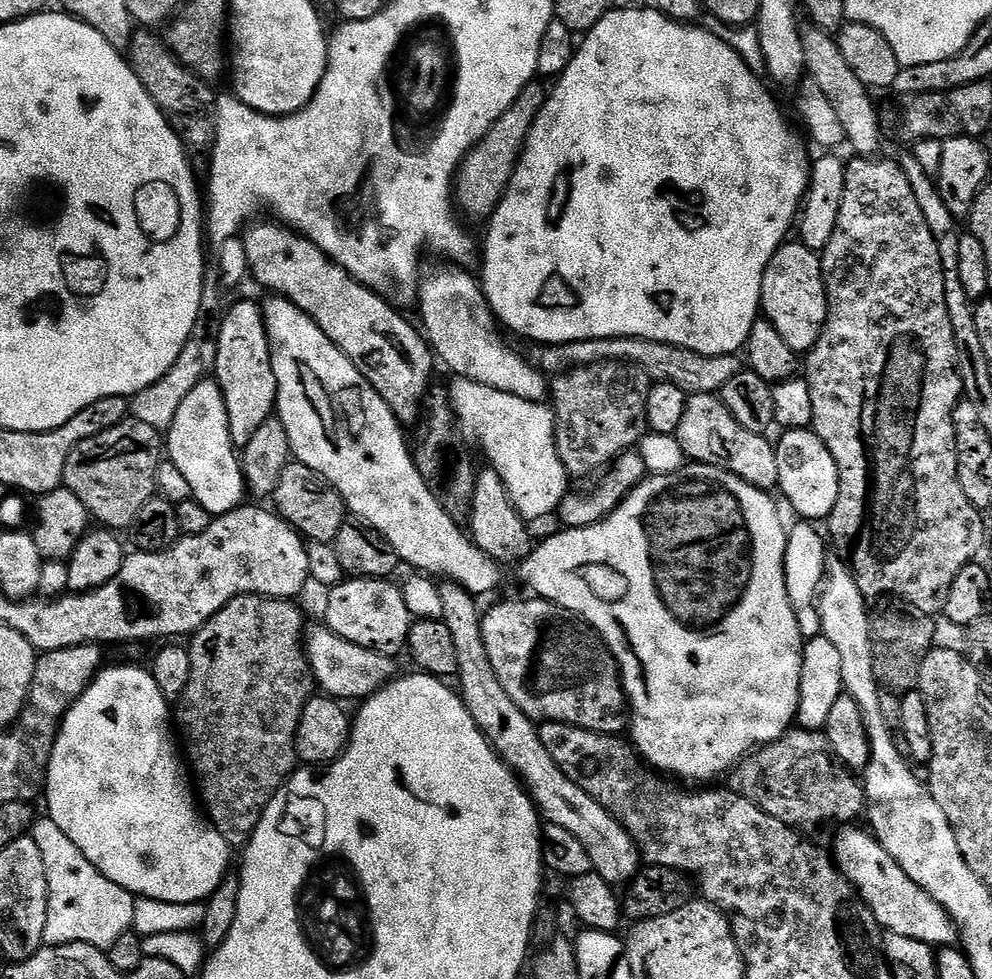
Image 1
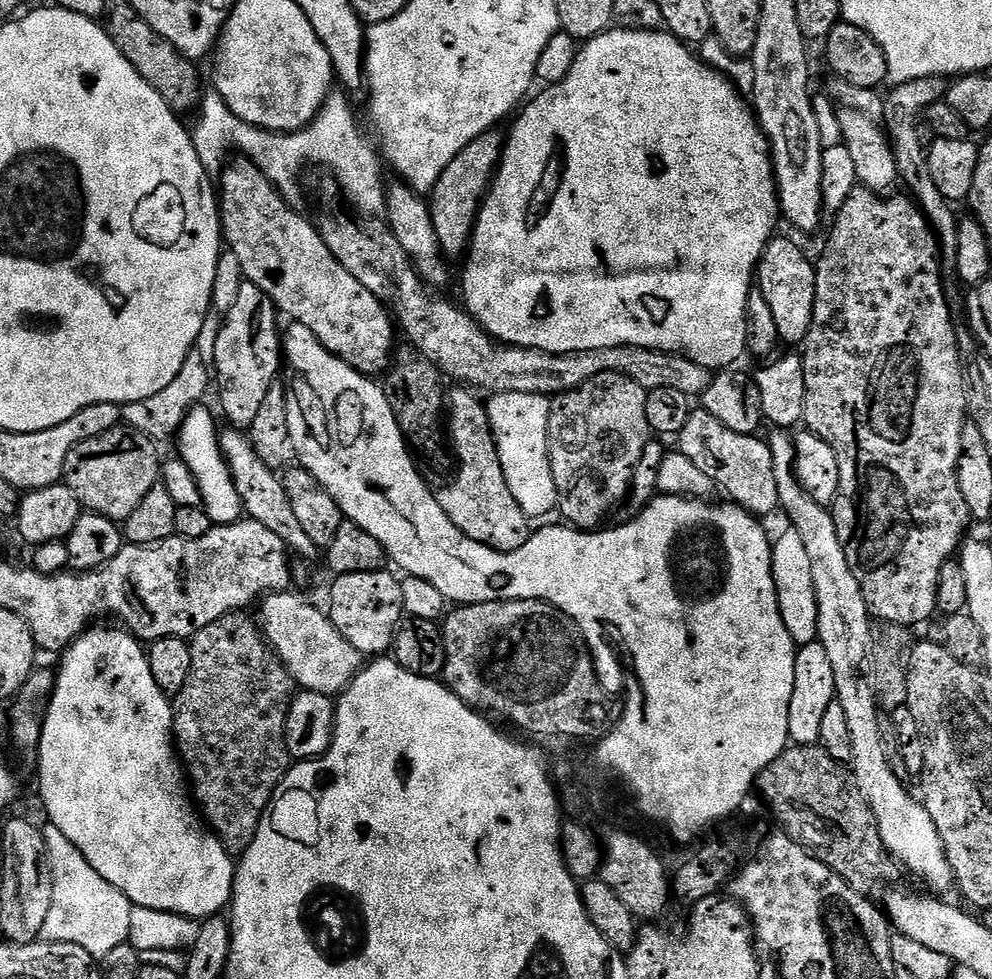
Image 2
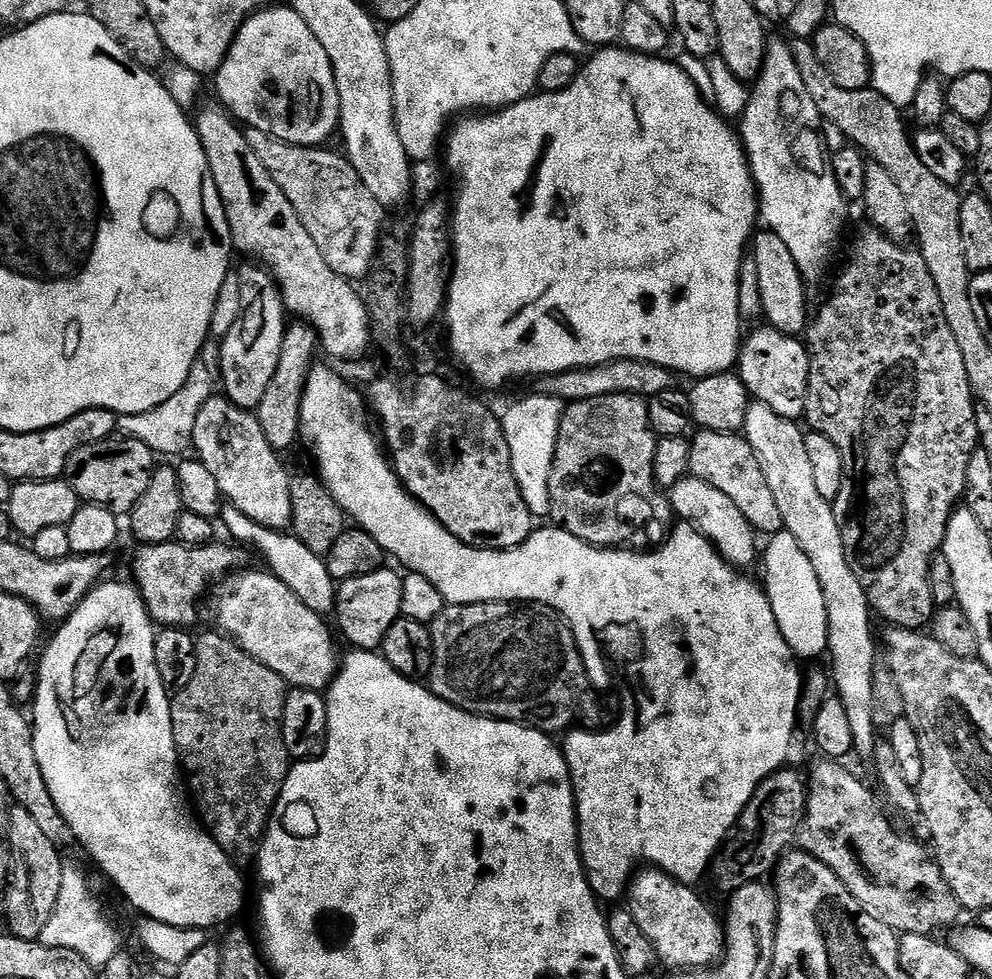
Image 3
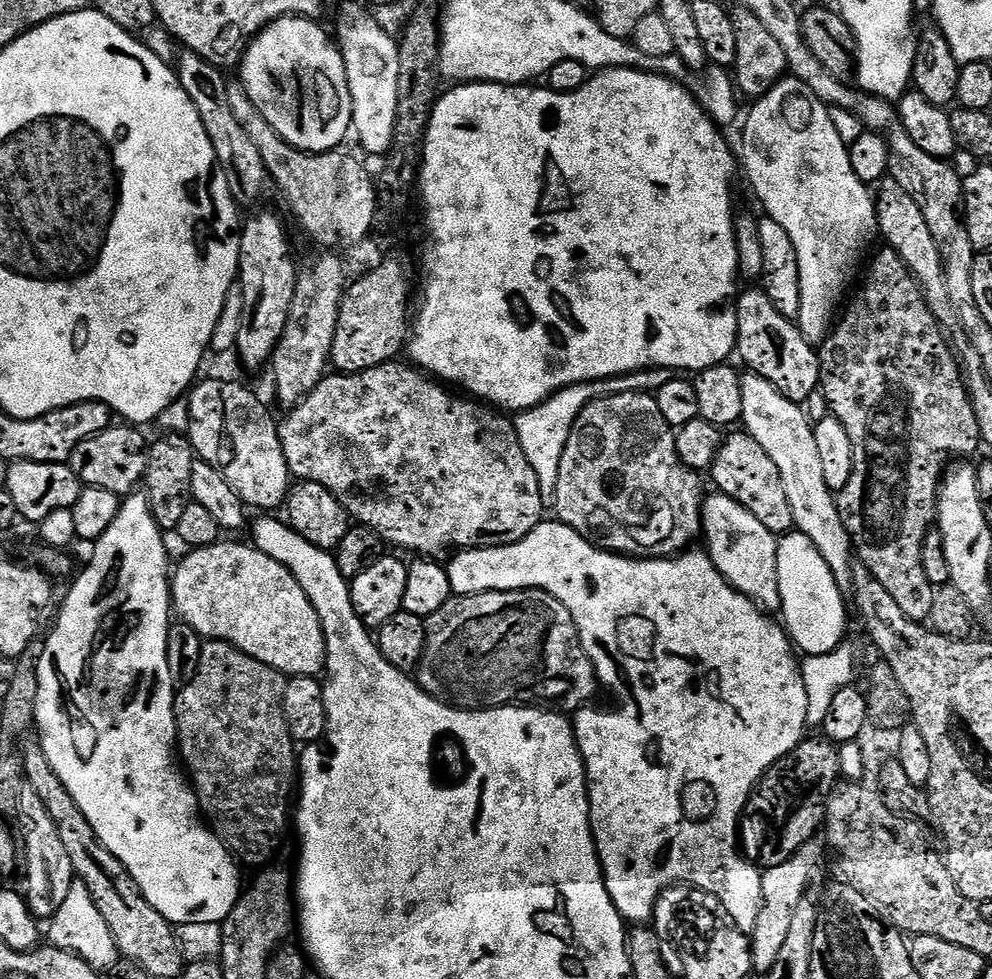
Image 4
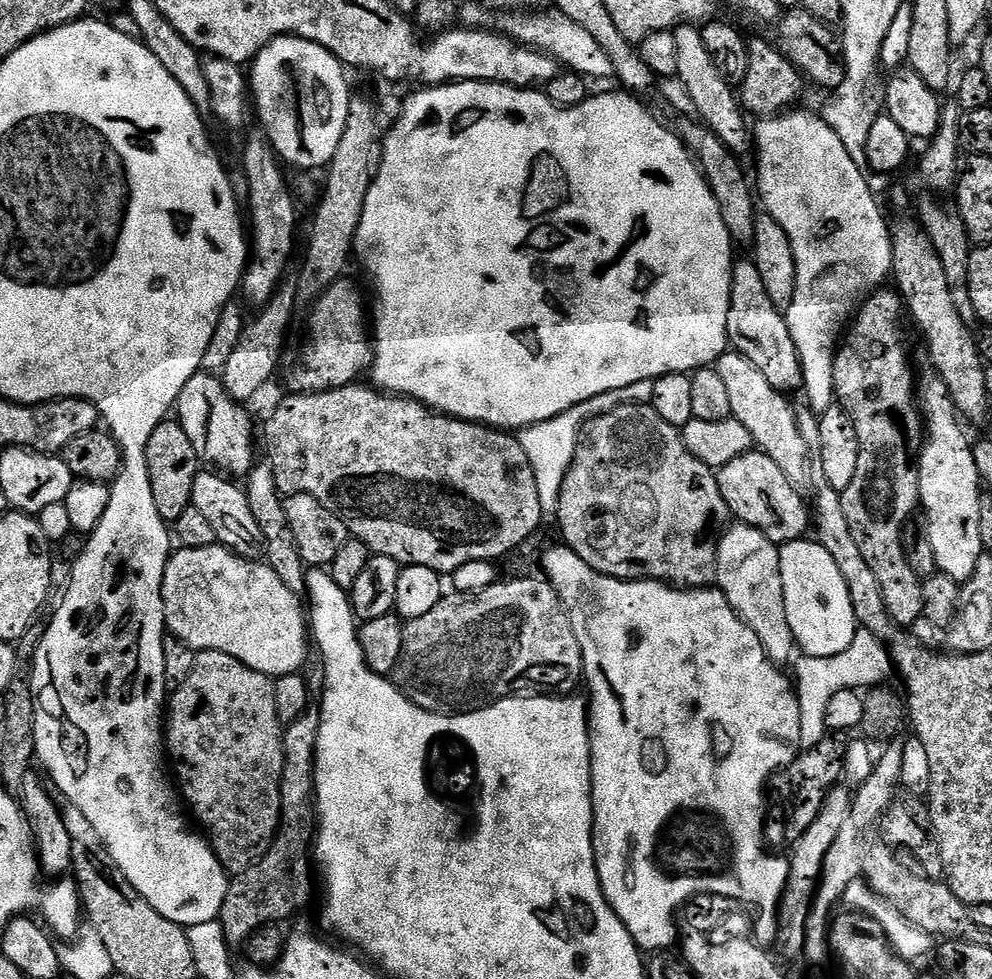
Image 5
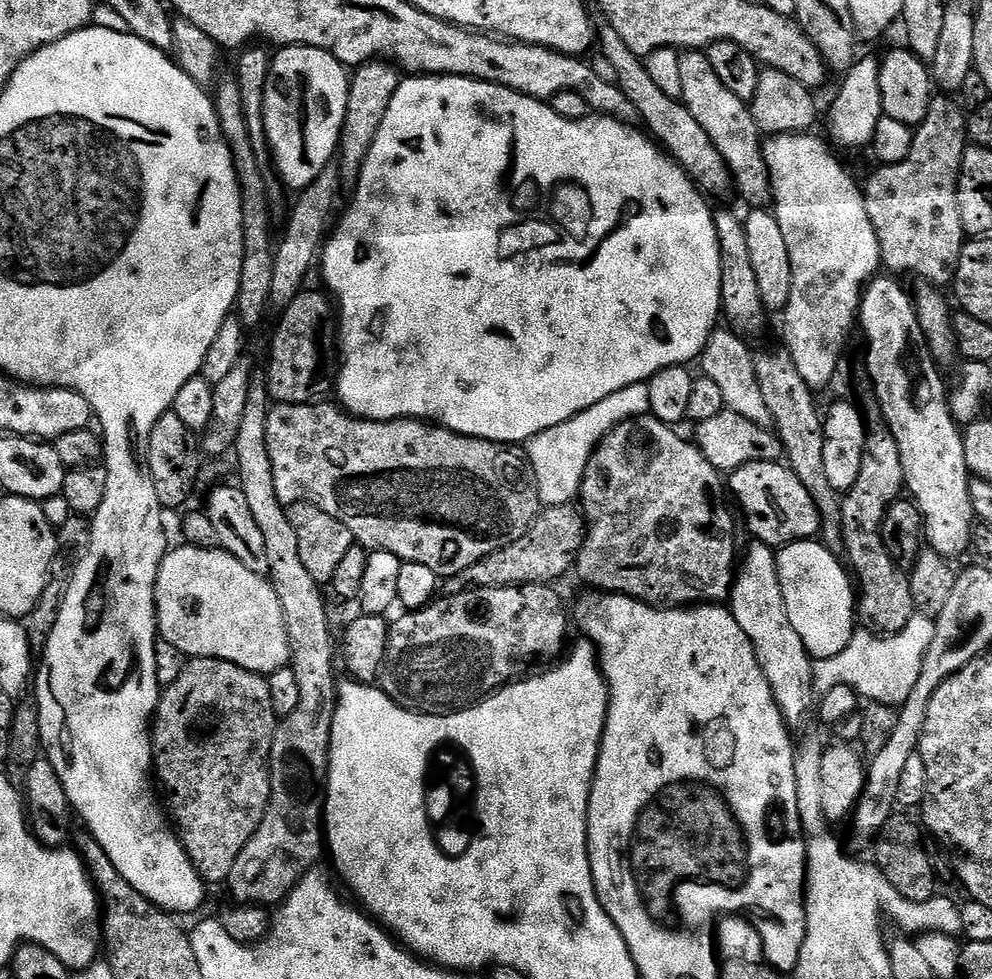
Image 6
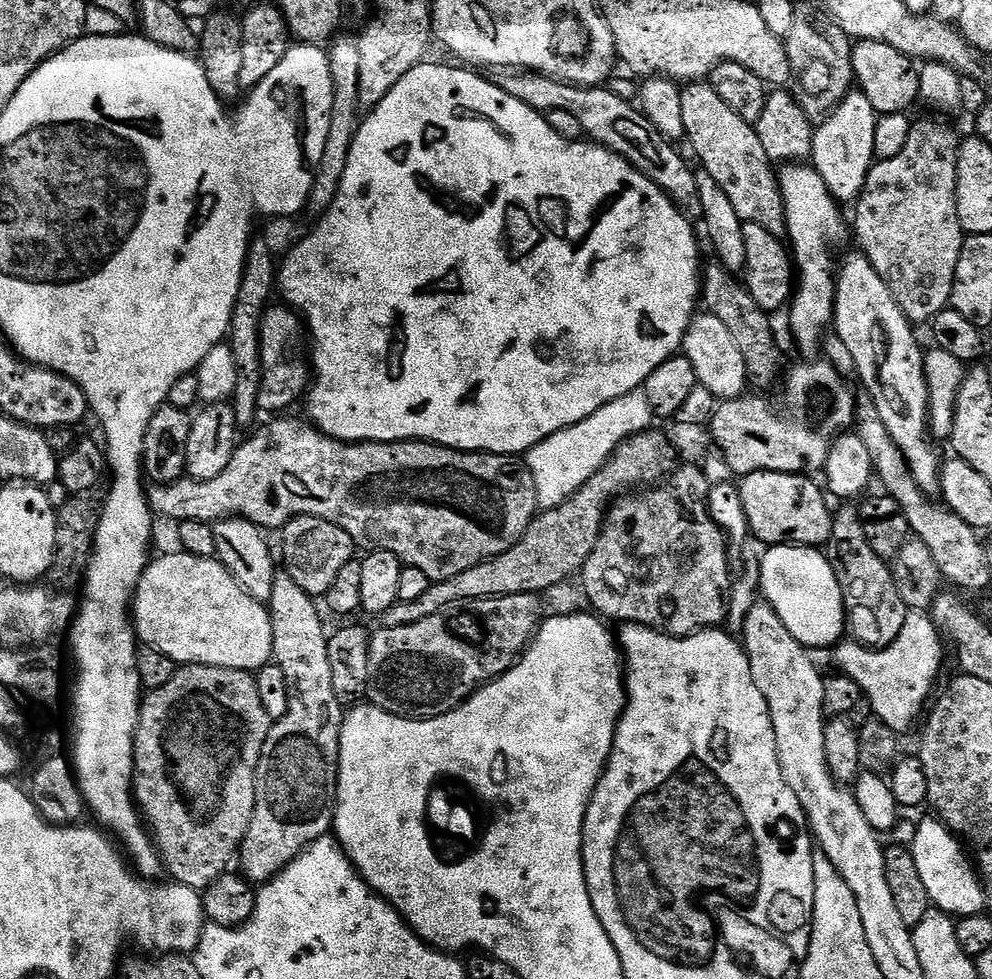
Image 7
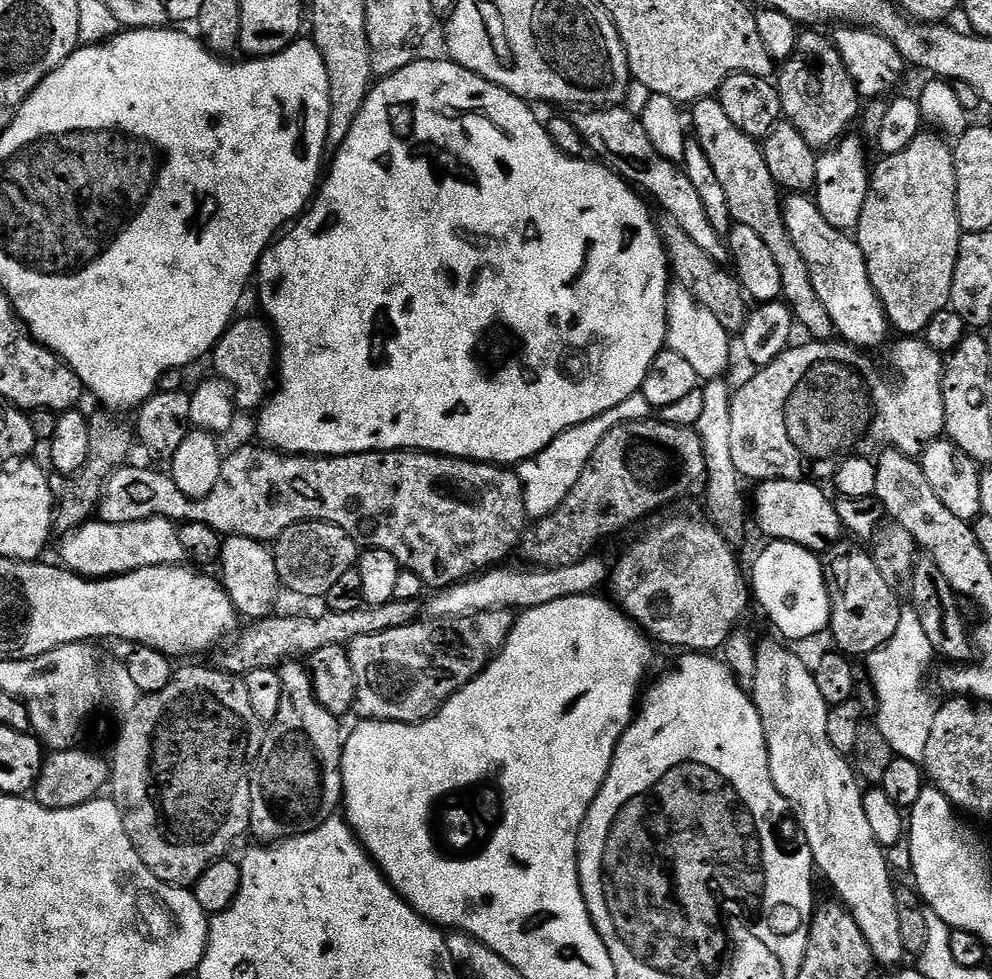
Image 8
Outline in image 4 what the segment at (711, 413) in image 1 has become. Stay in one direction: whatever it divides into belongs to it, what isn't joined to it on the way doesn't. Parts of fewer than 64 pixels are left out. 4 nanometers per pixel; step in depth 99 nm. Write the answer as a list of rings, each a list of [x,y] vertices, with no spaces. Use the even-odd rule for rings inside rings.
[[[736,431],[731,433],[733,436],[729,440],[727,437],[721,443],[716,460],[710,469],[713,482],[720,487],[717,489],[723,495],[734,498],[734,502],[746,506],[746,510],[750,510],[750,514],[754,514],[754,518],[758,518],[758,522],[766,526],[766,530],[777,534],[793,531],[790,502],[786,502],[786,490],[782,490],[778,466],[770,462],[770,454],[766,454],[766,450],[762,450],[762,446],[758,446],[758,442],[754,442],[754,438],[749,436],[747,431]]]

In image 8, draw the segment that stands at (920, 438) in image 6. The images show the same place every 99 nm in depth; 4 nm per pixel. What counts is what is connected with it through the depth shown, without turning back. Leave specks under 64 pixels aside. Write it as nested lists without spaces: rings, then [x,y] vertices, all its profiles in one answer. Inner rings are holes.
[[[789,195],[783,205],[786,230],[790,230],[790,238],[810,270],[814,290],[818,298],[822,298],[822,306],[826,306],[826,314],[830,314],[839,339],[861,350],[878,347],[890,333],[888,315],[870,282],[866,258],[855,239],[847,231],[830,226],[819,212],[815,199],[807,195]]]

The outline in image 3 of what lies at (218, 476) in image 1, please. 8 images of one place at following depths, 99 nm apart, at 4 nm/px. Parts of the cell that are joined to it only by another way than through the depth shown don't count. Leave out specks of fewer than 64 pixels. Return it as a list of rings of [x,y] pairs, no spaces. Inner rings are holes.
[[[228,506],[223,509],[223,520],[225,526],[228,527],[229,534],[233,536],[229,537],[236,542],[253,544],[268,559],[267,567],[271,572],[279,580],[286,582],[286,586],[290,586],[290,590],[294,590],[296,597],[304,601],[306,606],[310,606],[310,610],[321,614],[328,614],[333,611],[338,584],[332,579],[327,559],[321,553],[310,550],[310,546],[302,543],[296,535],[289,534],[284,530],[269,528],[266,524],[260,524],[257,520],[250,519],[249,516],[242,514],[234,507]]]

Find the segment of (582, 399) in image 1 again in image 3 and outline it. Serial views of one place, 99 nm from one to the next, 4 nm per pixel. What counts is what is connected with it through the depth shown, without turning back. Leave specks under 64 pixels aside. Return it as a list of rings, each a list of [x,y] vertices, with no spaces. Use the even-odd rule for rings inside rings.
[[[626,392],[606,394],[596,398],[586,398],[585,400],[573,400],[565,407],[564,416],[560,420],[560,429],[558,430],[558,442],[554,450],[554,462],[550,470],[550,498],[552,499],[551,515],[557,516],[559,523],[567,531],[574,533],[578,539],[585,540],[588,544],[597,546],[631,546],[636,550],[644,550],[653,542],[659,541],[665,535],[666,527],[664,523],[668,519],[673,519],[674,512],[671,507],[665,508],[632,508],[629,512],[620,512],[620,507],[627,502],[631,496],[644,496],[651,490],[652,484],[657,483],[656,479],[656,446],[658,443],[658,433],[652,428],[650,414],[648,413],[648,400],[643,396],[631,396]]]

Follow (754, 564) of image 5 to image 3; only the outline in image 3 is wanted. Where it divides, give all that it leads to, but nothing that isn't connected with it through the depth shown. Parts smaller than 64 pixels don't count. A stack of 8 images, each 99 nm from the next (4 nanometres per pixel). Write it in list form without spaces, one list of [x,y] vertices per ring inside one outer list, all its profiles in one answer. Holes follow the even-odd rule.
[[[694,475],[683,476],[679,482],[671,485],[670,492],[672,492],[672,501],[670,506],[675,512],[675,515],[679,517],[681,521],[689,524],[695,524],[713,544],[719,548],[721,555],[725,560],[731,562],[736,566],[744,566],[740,564],[752,564],[757,563],[758,560],[758,548],[756,552],[756,539],[758,539],[758,533],[748,519],[742,514],[742,510],[738,510],[736,503],[730,499],[726,494],[722,494],[722,490],[718,490],[710,482],[706,482],[702,478],[698,478]]]

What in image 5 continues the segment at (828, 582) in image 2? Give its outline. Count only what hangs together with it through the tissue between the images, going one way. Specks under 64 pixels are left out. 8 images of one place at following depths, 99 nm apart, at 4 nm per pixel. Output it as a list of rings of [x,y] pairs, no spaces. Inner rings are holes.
[[[723,352],[714,367],[722,382],[726,382],[726,394],[730,397],[732,416],[742,422],[746,430],[750,430],[753,445],[770,458],[774,458],[774,463],[782,469],[786,478],[790,478],[792,484],[807,485],[810,480],[810,449],[802,434],[798,434],[796,411],[793,405],[788,405],[789,397],[770,386],[770,381],[760,373],[758,366],[754,366],[754,362],[747,360],[741,352]]]

